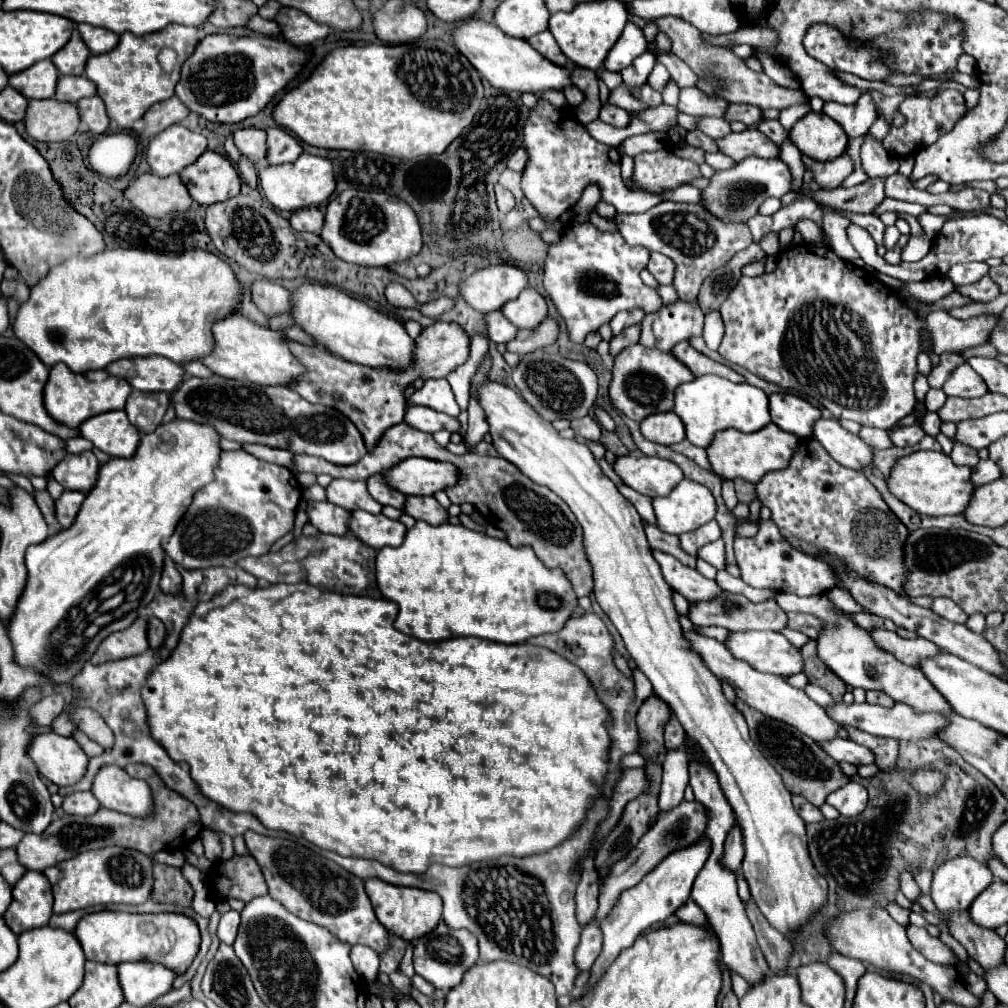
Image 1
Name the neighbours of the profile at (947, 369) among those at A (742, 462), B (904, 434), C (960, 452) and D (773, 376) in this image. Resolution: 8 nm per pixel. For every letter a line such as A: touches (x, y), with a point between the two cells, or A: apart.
A: apart
B: apart
C: apart
D: touches (950, 351)

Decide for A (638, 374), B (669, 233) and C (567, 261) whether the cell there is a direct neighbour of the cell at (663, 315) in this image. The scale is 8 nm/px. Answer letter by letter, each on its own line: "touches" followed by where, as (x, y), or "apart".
A: touches (654, 347)
B: touches (686, 301)
C: touches (655, 311)

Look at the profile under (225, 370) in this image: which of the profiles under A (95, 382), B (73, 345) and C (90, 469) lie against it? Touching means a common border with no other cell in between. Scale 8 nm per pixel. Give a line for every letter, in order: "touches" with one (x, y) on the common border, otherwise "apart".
A: apart
B: touches (213, 335)
C: apart

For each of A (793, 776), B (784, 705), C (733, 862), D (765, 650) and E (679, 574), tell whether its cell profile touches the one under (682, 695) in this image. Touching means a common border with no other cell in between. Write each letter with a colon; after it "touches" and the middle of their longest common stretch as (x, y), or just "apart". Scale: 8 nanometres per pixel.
A: touches (761, 751)
B: touches (700, 658)
C: touches (743, 843)
D: apart
E: touches (660, 570)

